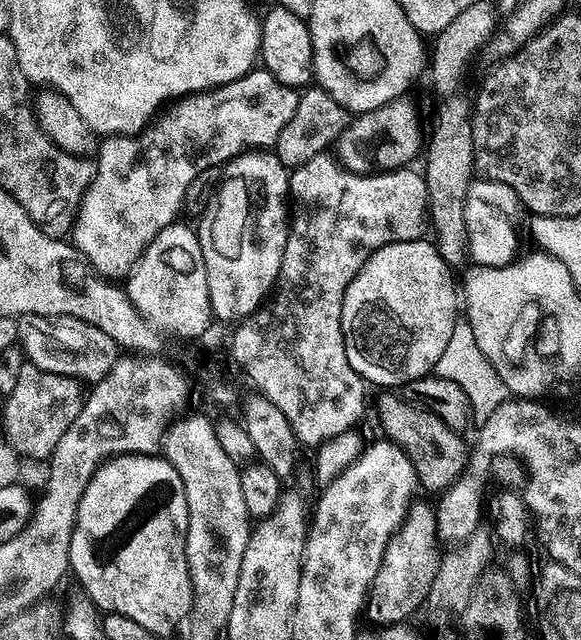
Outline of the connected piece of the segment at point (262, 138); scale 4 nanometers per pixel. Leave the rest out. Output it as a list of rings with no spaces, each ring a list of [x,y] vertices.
[[[258,66],[238,80],[211,88],[209,92],[193,92],[173,101],[157,119],[133,136],[105,137],[96,153],[94,177],[82,195],[78,214],[74,217],[74,249],[86,257],[87,265],[99,276],[111,282],[129,277],[156,234],[179,219],[178,211],[184,208],[191,182],[214,170],[210,168],[217,164],[225,165],[245,150],[273,149],[280,138],[280,130],[284,130],[288,118],[296,114],[298,98],[295,89],[284,86],[271,72]]]

